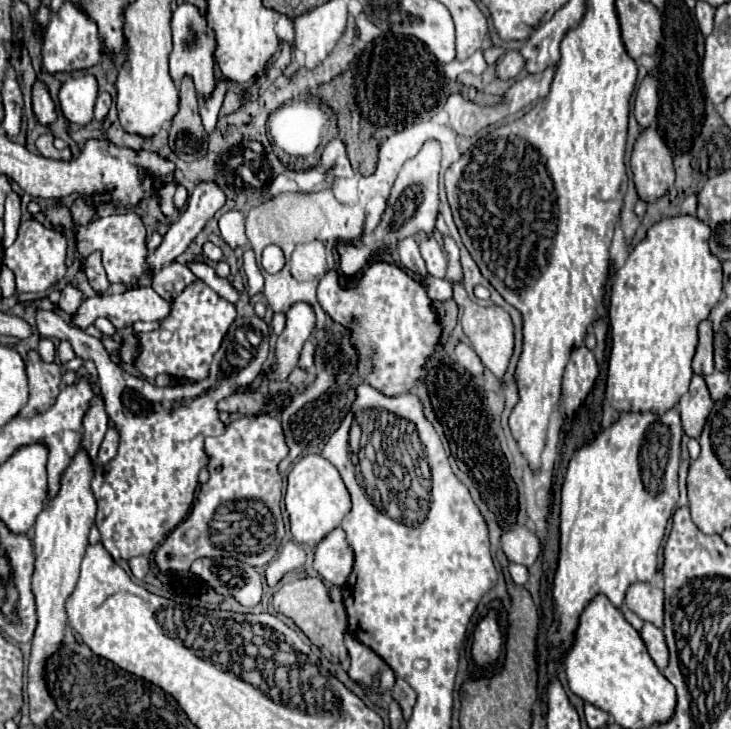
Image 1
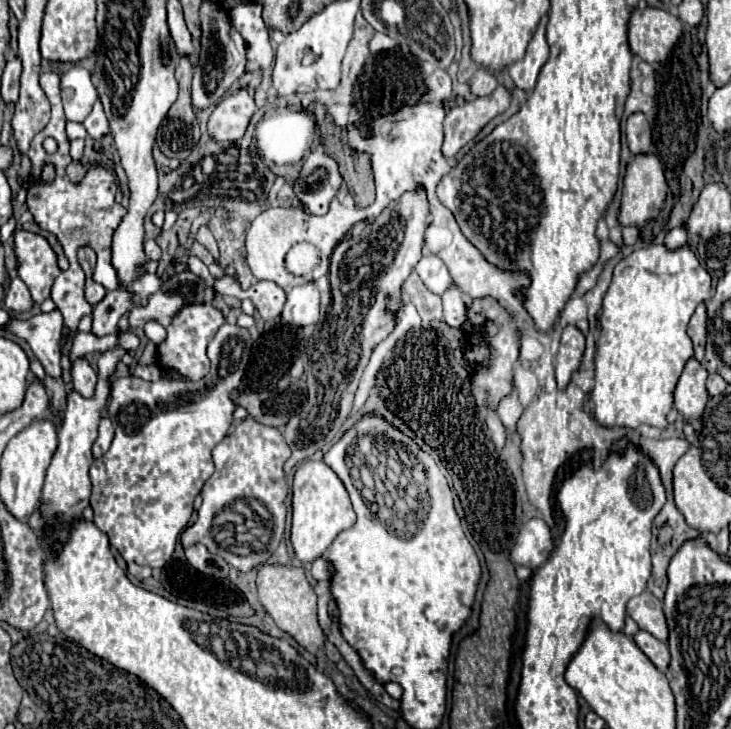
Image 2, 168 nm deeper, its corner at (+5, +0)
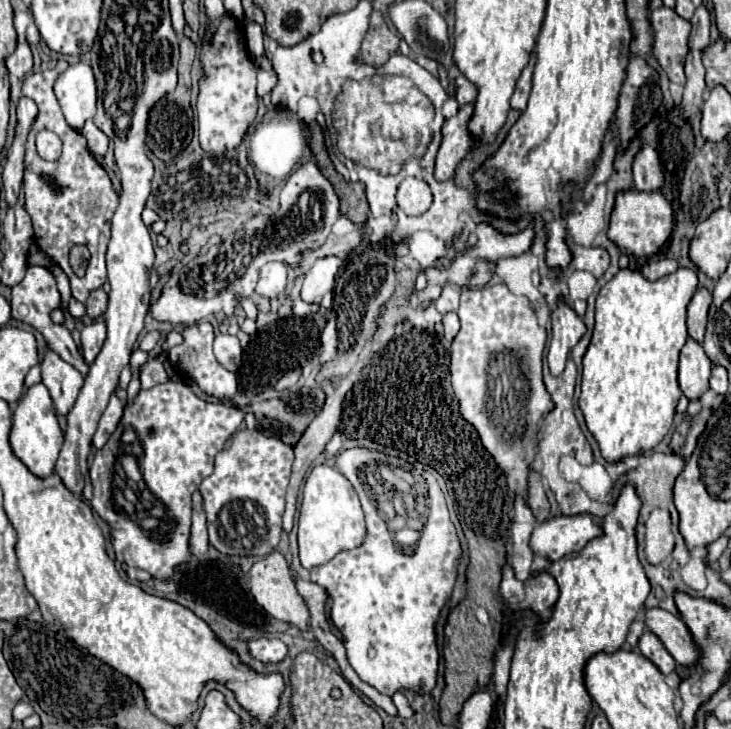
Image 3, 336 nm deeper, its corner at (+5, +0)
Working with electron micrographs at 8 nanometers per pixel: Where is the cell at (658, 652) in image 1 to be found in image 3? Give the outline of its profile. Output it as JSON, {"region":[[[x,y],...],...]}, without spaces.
{"region":[[[645,632],[639,638],[639,650],[643,656],[647,656],[663,674],[671,674],[677,666],[677,662],[673,660],[673,656],[665,650],[665,646],[661,644],[661,640],[653,634],[653,632]]]}

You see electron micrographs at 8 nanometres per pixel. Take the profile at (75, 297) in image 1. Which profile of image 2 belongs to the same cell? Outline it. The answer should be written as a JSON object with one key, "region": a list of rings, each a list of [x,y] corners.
{"region":[[[59,310],[49,314],[35,314],[27,320],[9,320],[7,330],[25,338],[43,364],[45,372],[53,378],[61,378],[61,328],[63,316]]]}

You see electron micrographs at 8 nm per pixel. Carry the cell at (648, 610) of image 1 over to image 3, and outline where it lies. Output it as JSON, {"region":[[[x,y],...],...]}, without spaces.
{"region":[[[645,608],[645,626],[663,642],[667,652],[677,660],[677,664],[691,666],[697,660],[697,650],[691,642],[691,634],[685,622],[663,608]]]}

